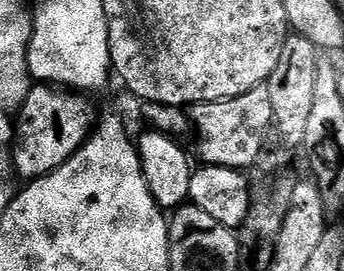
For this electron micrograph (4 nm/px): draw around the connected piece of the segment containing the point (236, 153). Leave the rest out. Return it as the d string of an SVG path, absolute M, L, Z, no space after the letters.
M268 85L251 88L243 96L195 102L188 107L187 113L192 129L197 130L197 154L200 161L207 166L226 166L232 170L248 171L259 160L267 148L265 137L273 126L271 112L271 92Z

